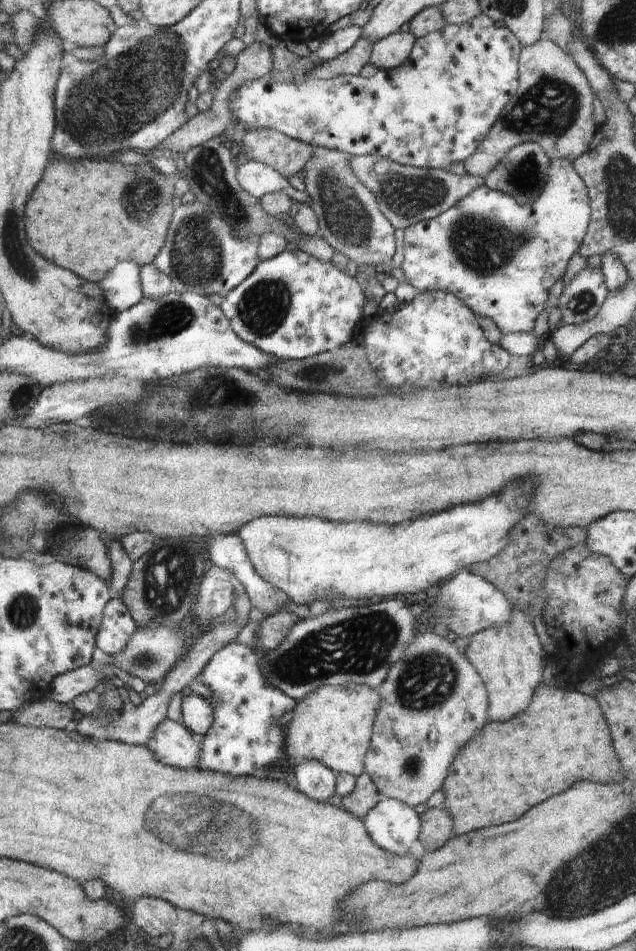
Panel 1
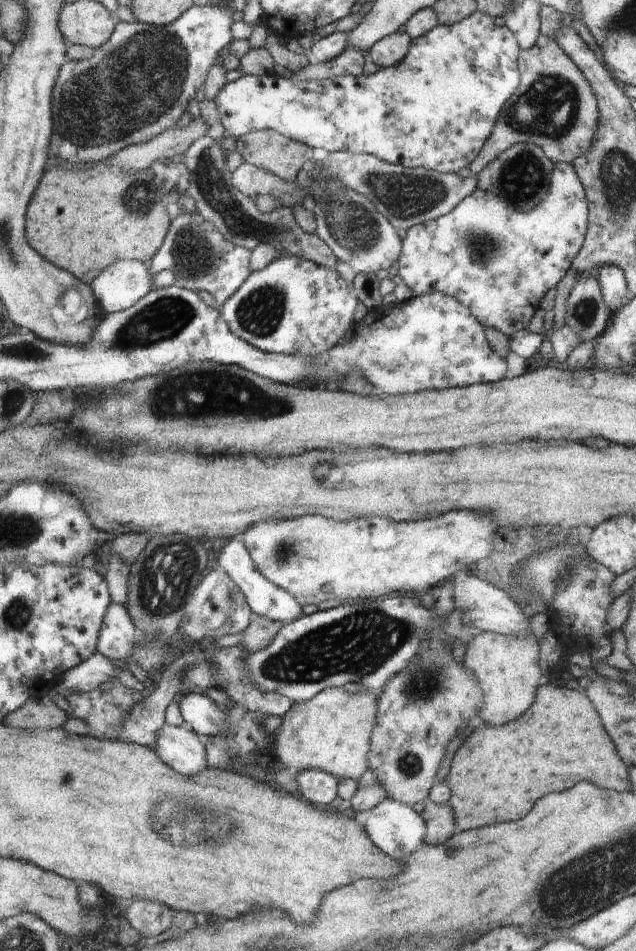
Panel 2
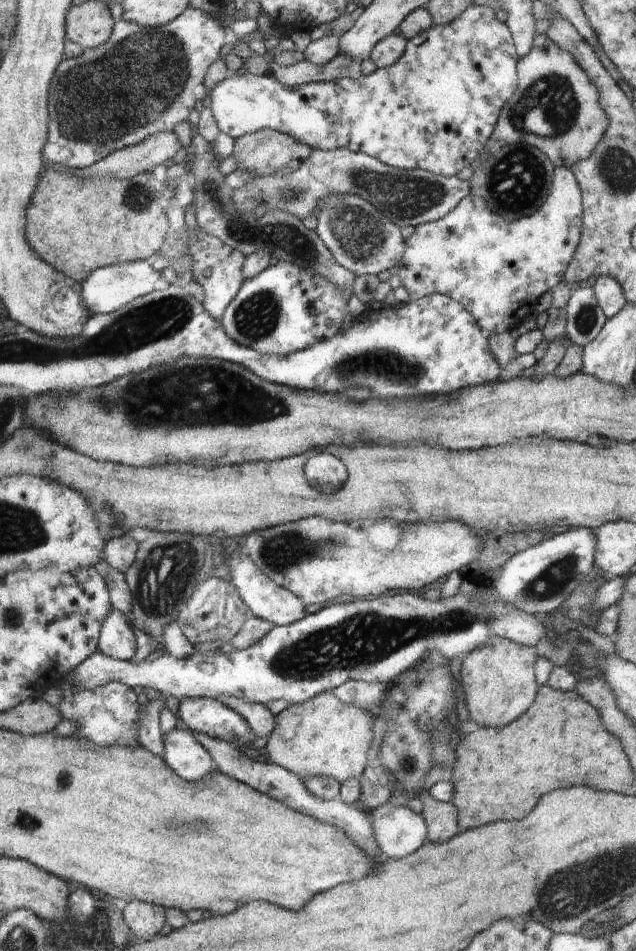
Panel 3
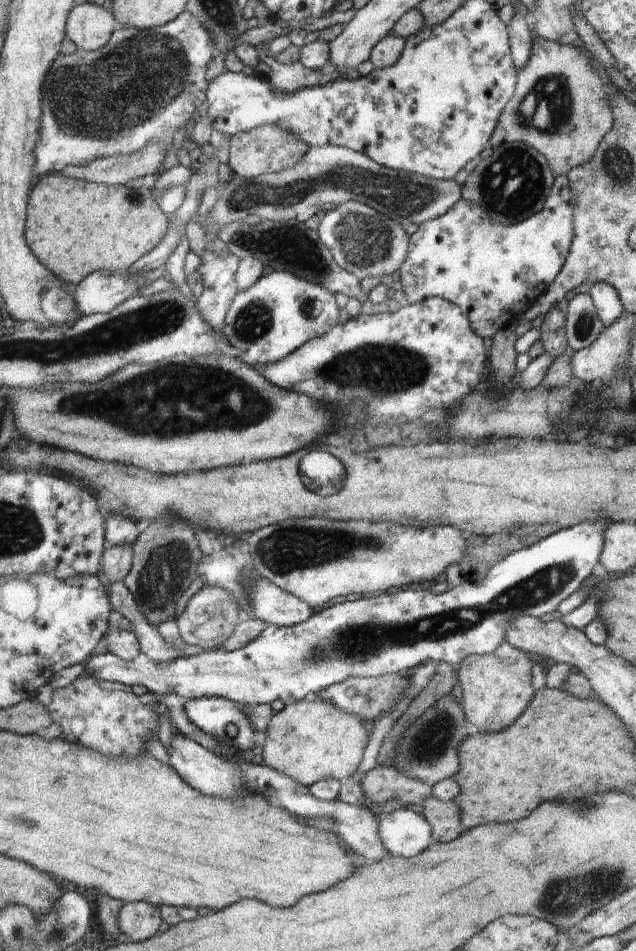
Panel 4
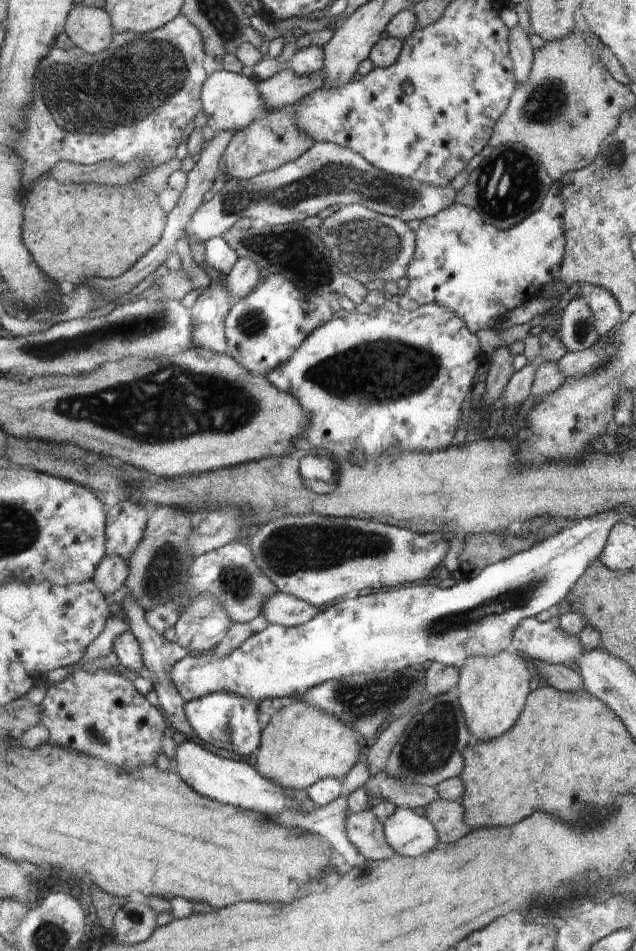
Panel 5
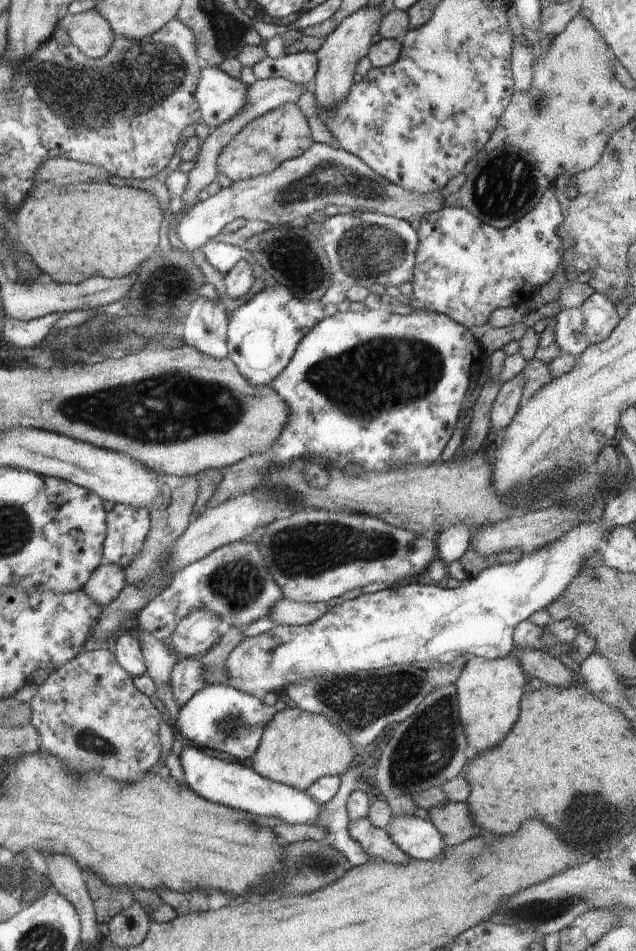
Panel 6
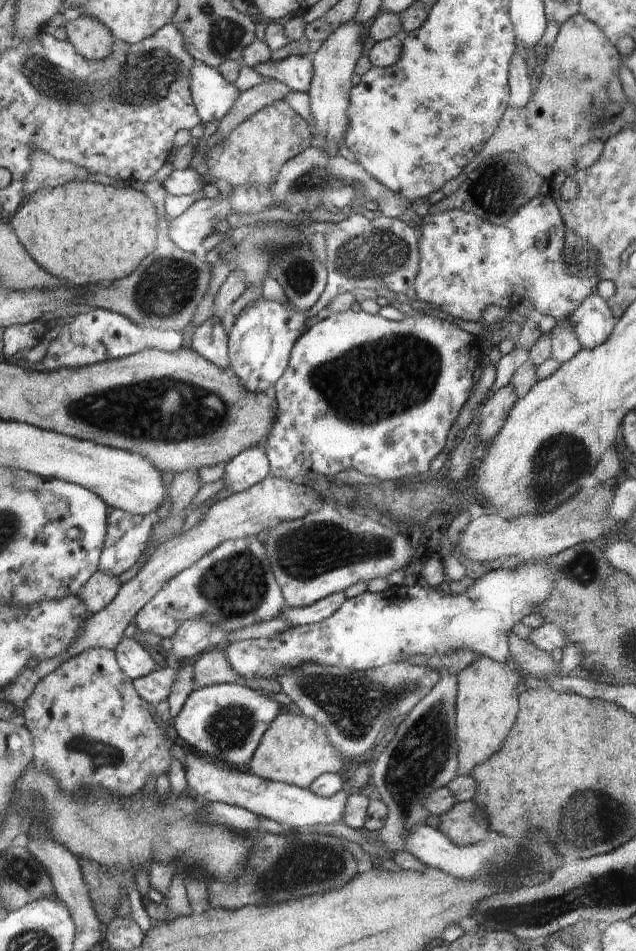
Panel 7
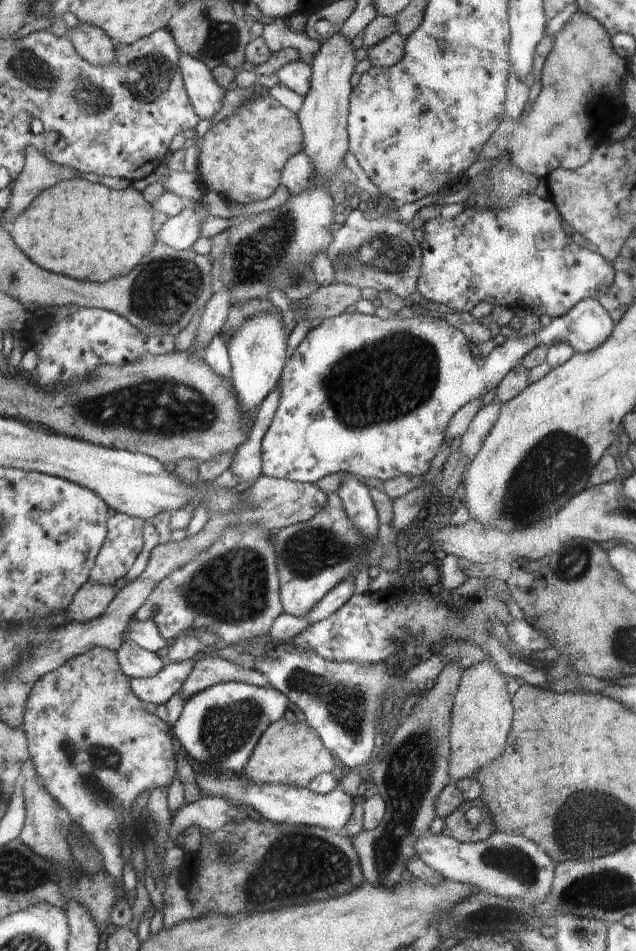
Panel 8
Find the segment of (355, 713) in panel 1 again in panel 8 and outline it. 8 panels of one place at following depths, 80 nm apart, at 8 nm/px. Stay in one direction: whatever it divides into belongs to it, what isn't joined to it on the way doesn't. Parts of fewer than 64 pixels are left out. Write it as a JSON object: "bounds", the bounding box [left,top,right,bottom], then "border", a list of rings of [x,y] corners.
{"bounds":[242,720,334,788],"border":[[[288,720],[273,722],[259,738],[254,752],[248,759],[242,775],[251,781],[264,784],[294,785],[306,788],[320,772],[331,773],[334,770],[332,753],[324,746],[319,734],[303,720],[290,723]]]}

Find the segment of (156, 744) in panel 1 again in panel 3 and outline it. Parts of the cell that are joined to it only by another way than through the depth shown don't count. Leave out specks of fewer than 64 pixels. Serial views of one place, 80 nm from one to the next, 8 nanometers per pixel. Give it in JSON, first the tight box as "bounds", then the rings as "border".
{"bounds":[162,727,219,782],"border":[[[176,727],[163,735],[163,745],[162,758],[180,778],[188,782],[203,781],[208,775],[219,772],[210,753],[190,729]]]}

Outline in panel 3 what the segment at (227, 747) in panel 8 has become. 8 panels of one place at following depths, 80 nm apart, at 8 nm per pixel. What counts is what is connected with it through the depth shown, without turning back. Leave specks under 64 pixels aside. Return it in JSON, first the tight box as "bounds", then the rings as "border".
{"bounds":[178,698,258,750],"border":[[[183,698],[178,714],[192,732],[222,739],[242,750],[258,748],[255,744],[256,734],[248,723],[219,698]]]}

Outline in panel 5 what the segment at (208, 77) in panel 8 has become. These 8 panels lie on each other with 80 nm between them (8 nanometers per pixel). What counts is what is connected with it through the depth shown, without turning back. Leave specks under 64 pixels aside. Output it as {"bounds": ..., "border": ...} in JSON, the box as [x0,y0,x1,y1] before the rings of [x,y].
{"bounds":[202,69,276,133],"border":[[[224,69],[214,72],[202,90],[207,125],[216,133],[239,131],[274,113],[276,108],[265,103],[265,98],[261,95],[257,84],[256,79],[249,79],[242,73],[234,74]]]}

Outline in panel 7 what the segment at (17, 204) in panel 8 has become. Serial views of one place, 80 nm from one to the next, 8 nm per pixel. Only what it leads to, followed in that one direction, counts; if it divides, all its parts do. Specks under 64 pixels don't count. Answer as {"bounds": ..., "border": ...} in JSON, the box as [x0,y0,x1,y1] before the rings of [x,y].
{"bounds":[23,150,88,198],"border":[[[33,150],[31,154],[31,170],[25,175],[23,189],[25,198],[38,189],[62,187],[72,181],[88,181],[87,168],[78,163],[63,161],[54,156]]]}

